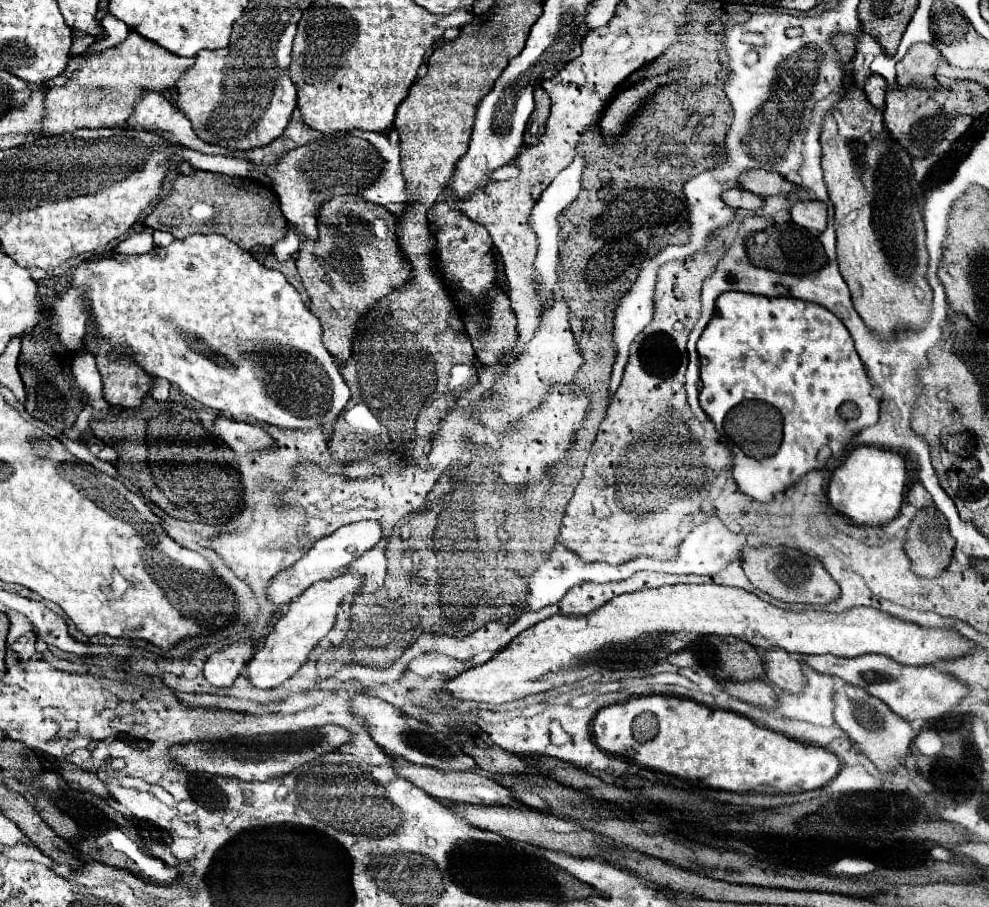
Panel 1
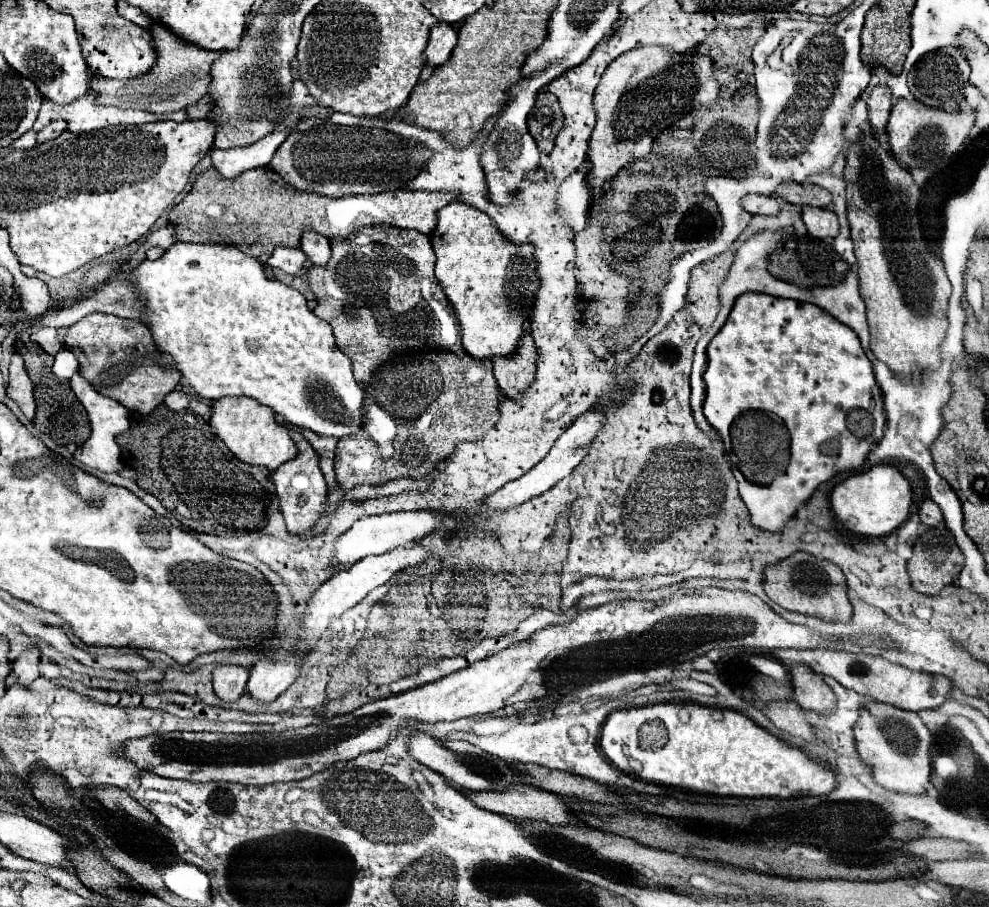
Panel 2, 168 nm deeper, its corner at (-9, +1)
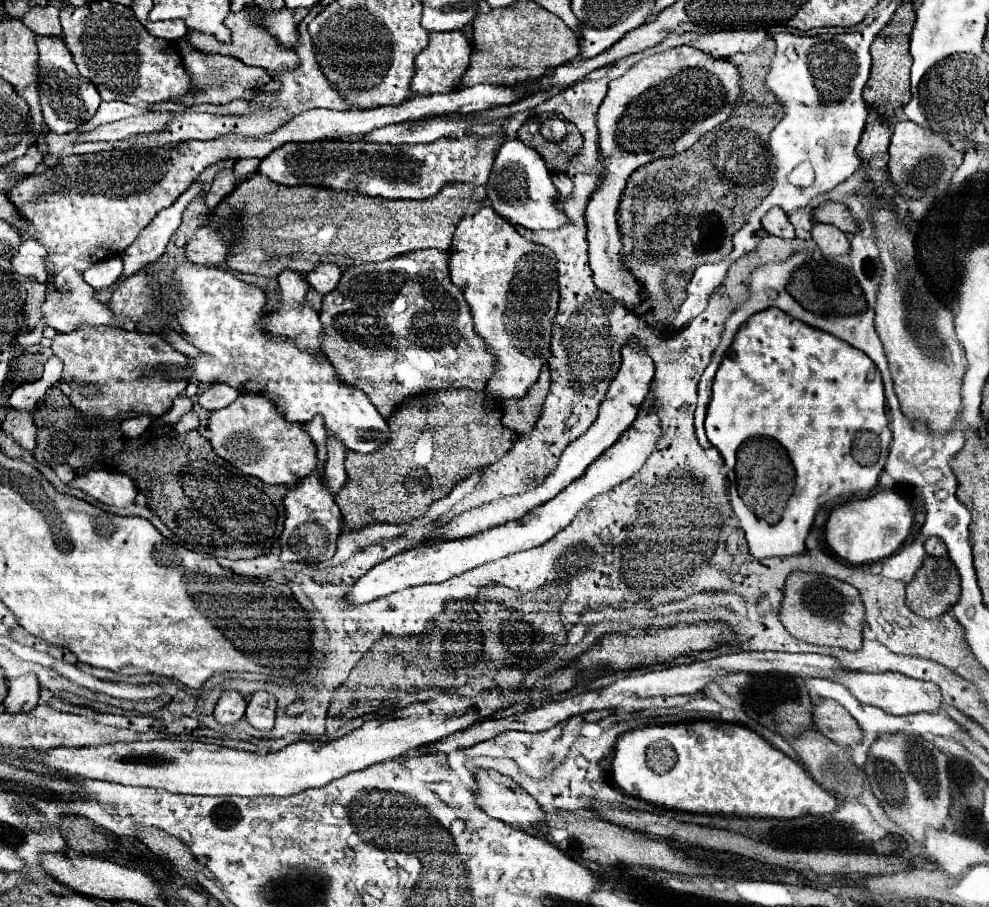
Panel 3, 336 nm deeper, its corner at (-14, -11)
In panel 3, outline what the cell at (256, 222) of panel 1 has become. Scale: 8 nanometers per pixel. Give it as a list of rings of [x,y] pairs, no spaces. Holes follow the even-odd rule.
[[[255,172],[229,196],[225,196],[215,208],[209,208],[207,218],[217,218],[221,230],[229,236],[229,252],[225,264],[231,270],[275,278],[285,268],[307,274],[315,268],[317,262],[333,262],[341,270],[345,270],[361,262],[381,262],[423,248],[447,250],[453,238],[455,222],[459,222],[465,214],[475,214],[475,210],[483,206],[483,200],[485,186],[463,186],[463,182],[443,186],[443,190],[435,194],[435,198],[423,198],[415,202],[369,198],[355,192],[335,192],[313,186],[287,188],[283,184],[271,182],[265,174]]]

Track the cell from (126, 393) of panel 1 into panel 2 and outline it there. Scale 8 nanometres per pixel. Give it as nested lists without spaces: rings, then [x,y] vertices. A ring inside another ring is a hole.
[[[102,312],[88,314],[68,328],[64,348],[78,356],[80,374],[100,394],[132,408],[132,412],[150,414],[182,378],[174,358],[158,350],[148,326],[142,326],[138,320],[126,320]]]

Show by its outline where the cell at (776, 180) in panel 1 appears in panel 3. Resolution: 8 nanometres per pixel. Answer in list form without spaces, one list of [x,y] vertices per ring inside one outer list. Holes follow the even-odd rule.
[[[825,202],[825,204],[821,204],[819,208],[813,210],[813,220],[833,224],[839,230],[843,230],[845,234],[853,234],[857,230],[853,216],[849,214],[847,206],[841,204],[841,202]]]

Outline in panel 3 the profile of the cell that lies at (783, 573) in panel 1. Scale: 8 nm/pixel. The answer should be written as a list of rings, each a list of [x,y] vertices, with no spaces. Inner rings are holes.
[[[795,572],[785,582],[779,620],[799,640],[809,644],[839,646],[845,650],[859,650],[863,640],[863,618],[865,610],[859,600],[859,592],[847,582],[813,572]]]

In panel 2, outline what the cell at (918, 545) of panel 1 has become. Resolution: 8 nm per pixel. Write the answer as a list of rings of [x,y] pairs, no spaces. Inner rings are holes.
[[[940,524],[938,528],[924,528],[920,532],[920,538],[914,544],[914,554],[908,562],[908,576],[910,576],[910,584],[916,592],[920,594],[928,594],[934,596],[938,594],[944,586],[950,586],[956,582],[960,570],[962,570],[962,552],[958,550],[954,536],[944,528],[944,524]]]

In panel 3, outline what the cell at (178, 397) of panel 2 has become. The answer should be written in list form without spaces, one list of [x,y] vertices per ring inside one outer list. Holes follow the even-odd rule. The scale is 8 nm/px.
[[[189,410],[187,414],[183,414],[183,418],[173,428],[175,428],[175,432],[185,434],[185,432],[189,432],[193,428],[199,428],[199,418],[197,418],[197,414],[193,410]]]

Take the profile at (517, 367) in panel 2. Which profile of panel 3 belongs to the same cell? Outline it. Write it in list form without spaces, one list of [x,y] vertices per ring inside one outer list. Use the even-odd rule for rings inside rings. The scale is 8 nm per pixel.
[[[543,366],[535,386],[523,398],[509,398],[503,404],[503,424],[517,434],[527,434],[533,430],[537,418],[541,416],[541,406],[549,392],[549,368]]]

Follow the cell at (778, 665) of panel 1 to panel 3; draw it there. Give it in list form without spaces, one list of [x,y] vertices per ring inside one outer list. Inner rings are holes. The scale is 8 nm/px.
[[[819,700],[813,704],[813,724],[815,728],[841,746],[849,746],[861,740],[861,730],[857,722],[839,706],[839,702]]]

